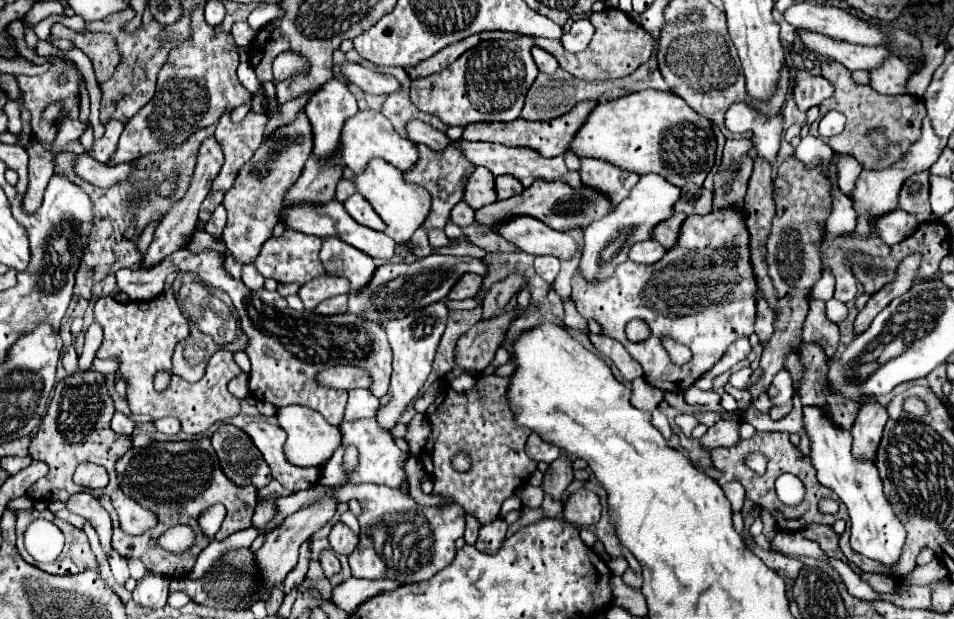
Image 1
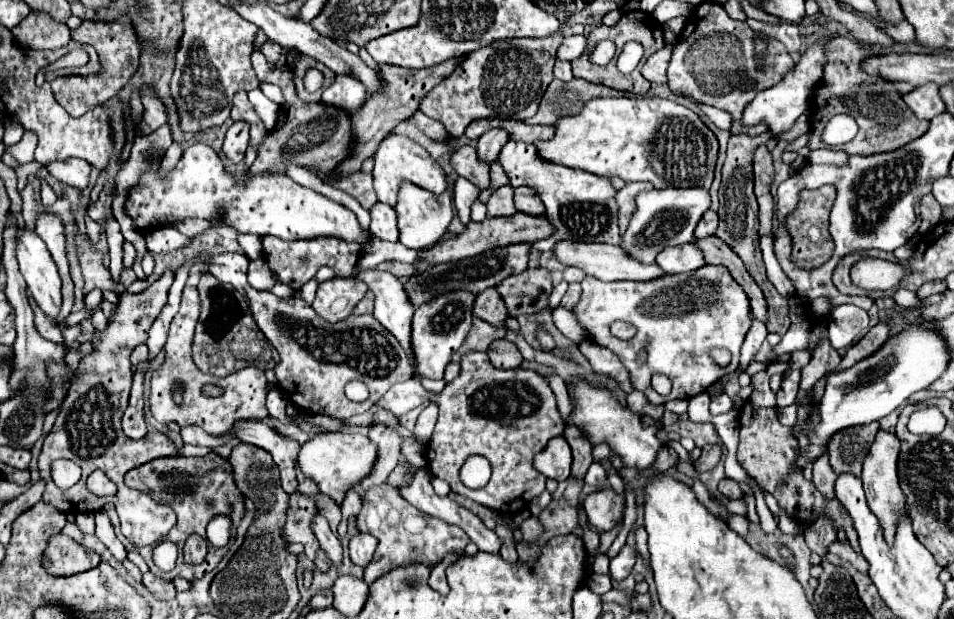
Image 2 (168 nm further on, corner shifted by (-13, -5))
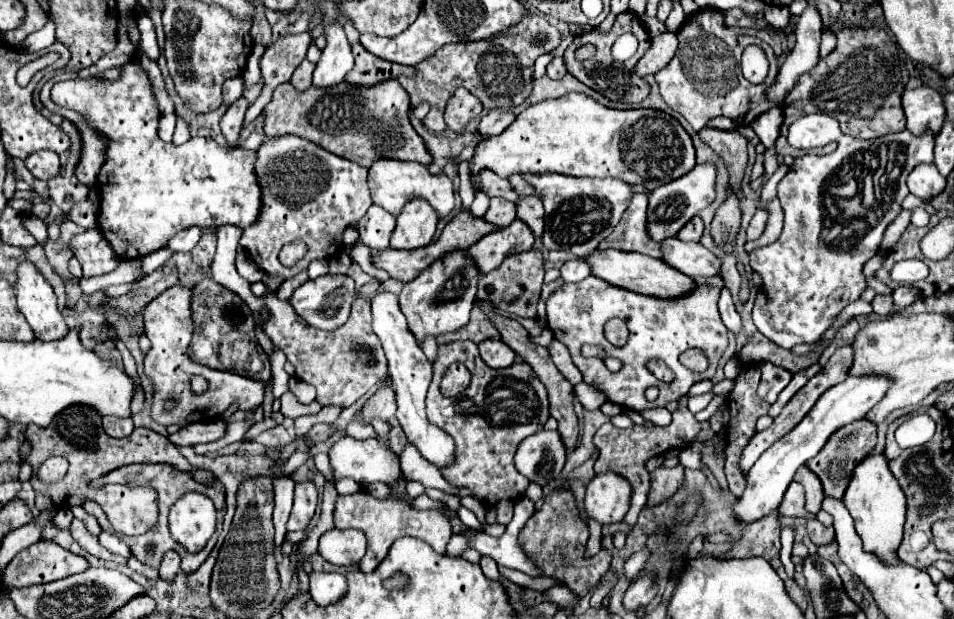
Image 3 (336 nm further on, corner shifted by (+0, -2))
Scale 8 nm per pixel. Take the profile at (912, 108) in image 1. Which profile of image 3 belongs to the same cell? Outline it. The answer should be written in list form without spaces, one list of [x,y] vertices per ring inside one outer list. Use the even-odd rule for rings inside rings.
[[[849,25],[837,31],[837,47],[809,71],[803,73],[785,97],[781,135],[777,139],[779,155],[803,155],[787,143],[789,125],[801,115],[829,113],[841,123],[841,131],[851,137],[875,139],[905,129],[901,95],[909,81],[909,69],[899,57],[897,43],[877,25]]]

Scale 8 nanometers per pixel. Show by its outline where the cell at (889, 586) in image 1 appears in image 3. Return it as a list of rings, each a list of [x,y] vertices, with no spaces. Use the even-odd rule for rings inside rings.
[[[809,519],[807,521],[807,531],[809,531],[809,537],[815,545],[829,545],[829,541],[833,541],[833,527],[825,527],[821,525],[817,519]]]

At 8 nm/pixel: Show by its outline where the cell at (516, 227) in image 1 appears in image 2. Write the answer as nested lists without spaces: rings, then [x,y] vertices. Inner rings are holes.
[[[560,240],[554,244],[552,254],[556,256],[558,262],[566,264],[566,266],[576,266],[580,270],[584,270],[590,276],[596,276],[602,282],[614,282],[614,280],[654,280],[658,276],[664,276],[660,272],[660,268],[656,264],[640,264],[638,260],[626,256],[626,252],[622,252],[620,246],[612,246],[612,244],[586,244],[586,242],[572,242],[572,240]]]

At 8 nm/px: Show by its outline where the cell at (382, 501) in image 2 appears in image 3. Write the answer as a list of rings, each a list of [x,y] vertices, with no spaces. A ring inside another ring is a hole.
[[[365,489],[353,493],[353,495],[339,495],[337,503],[335,503],[335,527],[337,529],[345,529],[345,527],[353,527],[365,533],[367,541],[369,541],[369,549],[365,553],[365,557],[359,563],[359,569],[363,573],[371,573],[377,569],[377,565],[387,557],[389,547],[393,545],[395,539],[411,535],[417,537],[425,543],[429,543],[437,553],[445,555],[445,547],[451,539],[451,523],[449,519],[439,513],[439,511],[417,511],[411,505],[403,503],[403,501],[379,501],[373,495],[369,495]]]

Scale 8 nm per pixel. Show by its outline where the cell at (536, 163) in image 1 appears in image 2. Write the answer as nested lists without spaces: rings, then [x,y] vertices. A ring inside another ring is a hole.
[[[508,140],[498,156],[500,166],[510,178],[510,184],[516,186],[528,186],[542,198],[546,212],[556,224],[558,232],[546,240],[532,242],[532,250],[548,252],[552,250],[552,244],[558,240],[574,240],[574,242],[606,242],[606,244],[618,244],[620,232],[618,232],[618,218],[616,218],[616,202],[614,202],[614,188],[606,178],[600,178],[596,174],[590,174],[586,170],[568,168],[550,160],[544,160],[534,144],[514,142]]]

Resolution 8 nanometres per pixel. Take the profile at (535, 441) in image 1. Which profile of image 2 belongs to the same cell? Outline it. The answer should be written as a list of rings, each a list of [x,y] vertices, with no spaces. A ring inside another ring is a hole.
[[[562,436],[550,440],[546,444],[546,448],[542,452],[538,452],[534,458],[534,466],[538,468],[538,472],[542,472],[542,474],[546,474],[546,478],[554,478],[558,482],[568,480],[570,464],[572,464],[570,446]]]

